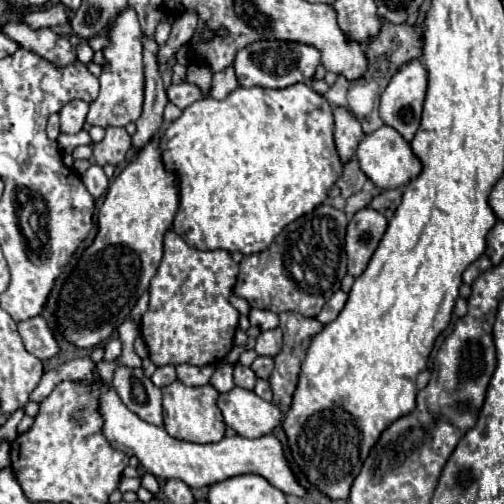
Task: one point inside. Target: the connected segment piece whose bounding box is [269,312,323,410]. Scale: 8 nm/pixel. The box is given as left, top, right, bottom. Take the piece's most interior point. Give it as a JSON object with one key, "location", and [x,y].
{"location":[297,330]}

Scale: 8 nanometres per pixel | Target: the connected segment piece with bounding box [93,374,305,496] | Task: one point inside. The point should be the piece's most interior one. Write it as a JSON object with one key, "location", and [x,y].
{"location":[198,465]}

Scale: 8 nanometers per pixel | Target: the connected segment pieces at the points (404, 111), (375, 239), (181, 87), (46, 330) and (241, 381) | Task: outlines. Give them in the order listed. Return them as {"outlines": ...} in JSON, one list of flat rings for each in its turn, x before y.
{"outlines":[[[419,60,405,64,391,78,389,86,381,94,379,116,395,128,407,142,413,140,423,112,423,100,427,90,427,70]],[[363,208,355,212,355,216,347,226,347,236,345,236,347,274,357,278,367,268,385,230,387,230,387,218,377,210]],[[181,82,181,84,171,84,167,88,167,98,177,106,177,108,185,108,185,106,191,106,193,102,201,100,203,98,203,92,195,86,195,84,189,84,189,82]],[[41,316,21,320,21,322,17,322,17,326,19,326,19,334,23,338,27,352,37,356,39,360,53,358,59,352,55,332,47,326,47,322]],[[235,364,233,370,235,370,235,372,233,372,235,384,241,386,241,388,247,388,247,390,253,390,253,386,255,386,255,382,257,382,257,376,253,374,253,370,247,368,247,366,241,366,241,364]]]}

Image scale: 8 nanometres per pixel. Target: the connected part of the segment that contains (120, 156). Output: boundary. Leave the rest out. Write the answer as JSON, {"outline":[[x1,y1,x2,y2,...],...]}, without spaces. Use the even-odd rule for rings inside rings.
{"outline":[[109,126,105,128,105,138,93,148,93,160,99,166,105,166,105,164,117,166,119,162,125,160,129,148,131,148,131,136,127,134,127,130]]}

